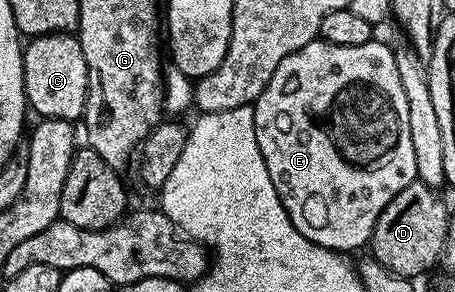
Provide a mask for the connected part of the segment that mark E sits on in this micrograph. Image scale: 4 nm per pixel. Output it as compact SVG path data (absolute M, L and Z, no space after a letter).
M317 40L306 44L306 48L298 48L282 64L278 64L278 72L270 76L270 84L266 84L263 92L256 97L252 106L254 112L254 136L258 140L258 148L262 152L262 160L266 160L266 172L270 172L270 180L274 180L274 188L298 232L319 246L325 246L337 252L349 252L359 246L369 245L374 224L378 216L412 182L417 181L414 164L414 147L410 141L410 123L406 109L406 92L402 92L402 80L398 80L398 64L394 64L395 49L384 42L373 40L366 44L354 44L354 48L342 48L342 44L330 44Z

